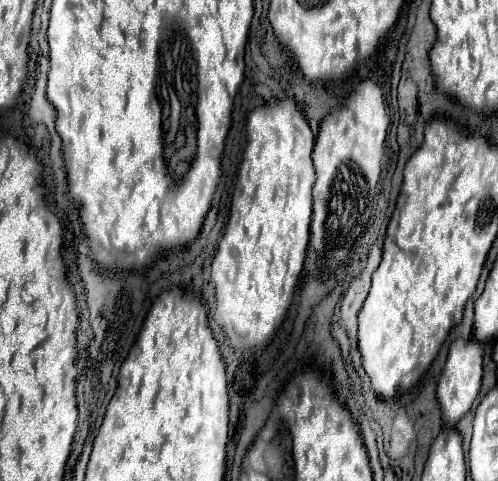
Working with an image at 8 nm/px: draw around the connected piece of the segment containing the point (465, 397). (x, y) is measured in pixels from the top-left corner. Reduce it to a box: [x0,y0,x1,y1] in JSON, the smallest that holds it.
[436,337,482,427]

